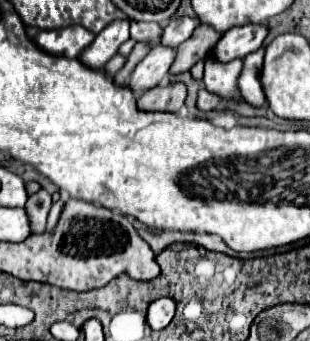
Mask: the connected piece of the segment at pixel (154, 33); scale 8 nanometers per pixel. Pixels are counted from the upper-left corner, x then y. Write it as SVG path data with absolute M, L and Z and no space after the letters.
M132 23L130 33L136 41L152 41L152 45L156 45L160 43L162 27L158 23Z

